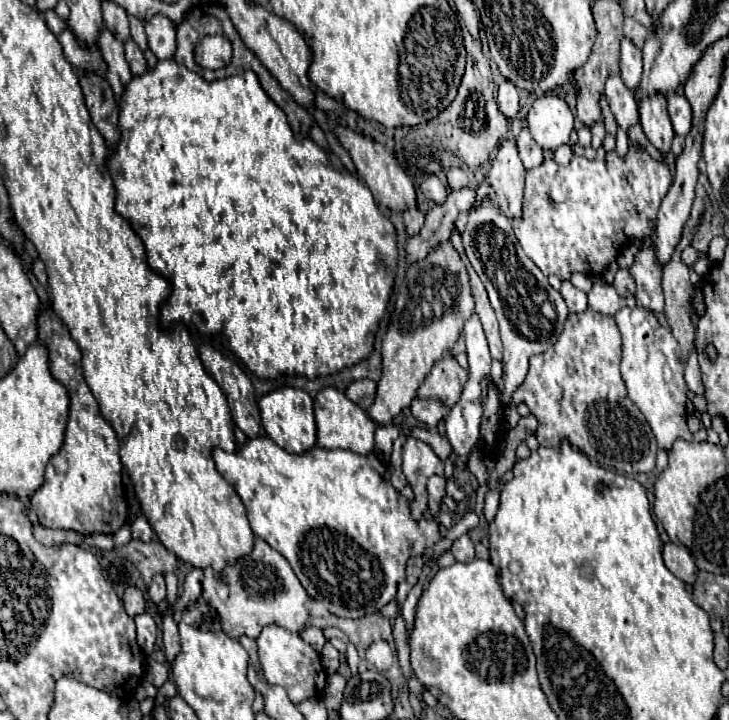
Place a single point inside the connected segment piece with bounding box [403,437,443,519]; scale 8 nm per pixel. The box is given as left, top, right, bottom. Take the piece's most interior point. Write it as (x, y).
(419, 462)

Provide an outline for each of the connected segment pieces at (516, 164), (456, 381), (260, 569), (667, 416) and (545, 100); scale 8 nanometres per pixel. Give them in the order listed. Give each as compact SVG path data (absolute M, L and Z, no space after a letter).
M503 139L497 151L497 157L489 169L489 173L485 175L483 185L479 185L477 193L477 201L475 205L479 205L479 201L483 199L483 193L495 193L495 201L499 201L499 207L503 209L503 213L511 219L511 217L519 217L521 213L521 201L523 201L523 181L525 181L525 167L519 159L519 151L517 151L517 143L513 139Z
M445 355L441 361L433 365L431 373L417 389L417 397L439 399L447 407L453 407L459 401L467 379L469 379L469 371L463 369L453 355Z
M257 539L255 549L237 563L229 565L223 577L225 583L219 583L213 569L207 567L201 583L201 599L213 607L223 633L227 633L229 637L237 639L241 635L247 635L255 639L267 625L279 625L293 633L299 633L307 625L309 611L305 603L309 595L301 587L287 559L279 551L271 549L265 541Z
M623 307L615 315L617 327L623 339L623 359L621 359L621 375L625 387L629 391L631 401L639 407L643 417L647 419L659 449L671 449L677 437L691 441L693 433L687 427L687 383L683 379L685 361L679 353L679 343L669 329L659 325L657 317L641 307Z
M541 97L527 115L527 127L543 151L555 151L569 143L573 131L573 113L561 97Z

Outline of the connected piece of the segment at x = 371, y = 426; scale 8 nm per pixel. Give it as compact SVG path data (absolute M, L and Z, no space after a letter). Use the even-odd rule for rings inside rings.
M327 387L315 397L315 419L317 419L317 445L323 449L347 449L359 455L367 455L375 447L375 423L359 405L345 397L335 387Z

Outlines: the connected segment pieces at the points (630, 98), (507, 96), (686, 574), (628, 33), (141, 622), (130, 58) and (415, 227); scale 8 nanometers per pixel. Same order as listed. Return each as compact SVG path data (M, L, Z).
M613 75L605 83L605 97L611 107L611 113L617 121L617 125L627 133L629 127L639 123L639 109L637 101L631 89L623 85L623 79L619 75Z
M503 81L499 85L499 95L497 95L497 103L499 103L499 109L505 117L515 117L517 111L519 111L519 93L517 93L517 87L511 85L511 81Z
M665 543L663 545L663 559L665 559L665 567L675 575L679 577L681 581L685 583L693 583L697 579L697 565L691 557L691 553L685 549L685 547L679 547L675 543Z
M631 17L625 19L623 33L625 33L625 37L627 37L635 47L639 47L639 49L643 47L643 43L645 43L645 39L647 39L647 29L645 29L641 23L637 23L635 19L631 19Z
M141 613L141 615L135 615L133 619L137 623L137 641L139 641L139 647L145 653L151 653L153 645L155 645L155 637L157 637L157 623L155 623L153 615Z
M127 39L123 45L125 45L125 57L127 57L127 63L131 67L131 73L133 75L145 73L147 71L147 63L145 63L143 51L137 47L137 43L133 39Z
M419 208L408 209L403 213L404 224L409 237L420 232L425 222L425 213Z

